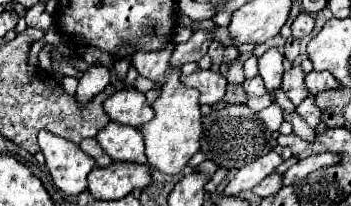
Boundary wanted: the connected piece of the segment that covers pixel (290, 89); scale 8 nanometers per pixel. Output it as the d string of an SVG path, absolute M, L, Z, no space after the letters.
M294 65L290 67L286 73L284 73L284 81L282 81L282 89L284 93L288 95L288 99L294 103L294 105L300 105L304 101L304 97L308 97L308 89L304 85L304 71L300 65Z

